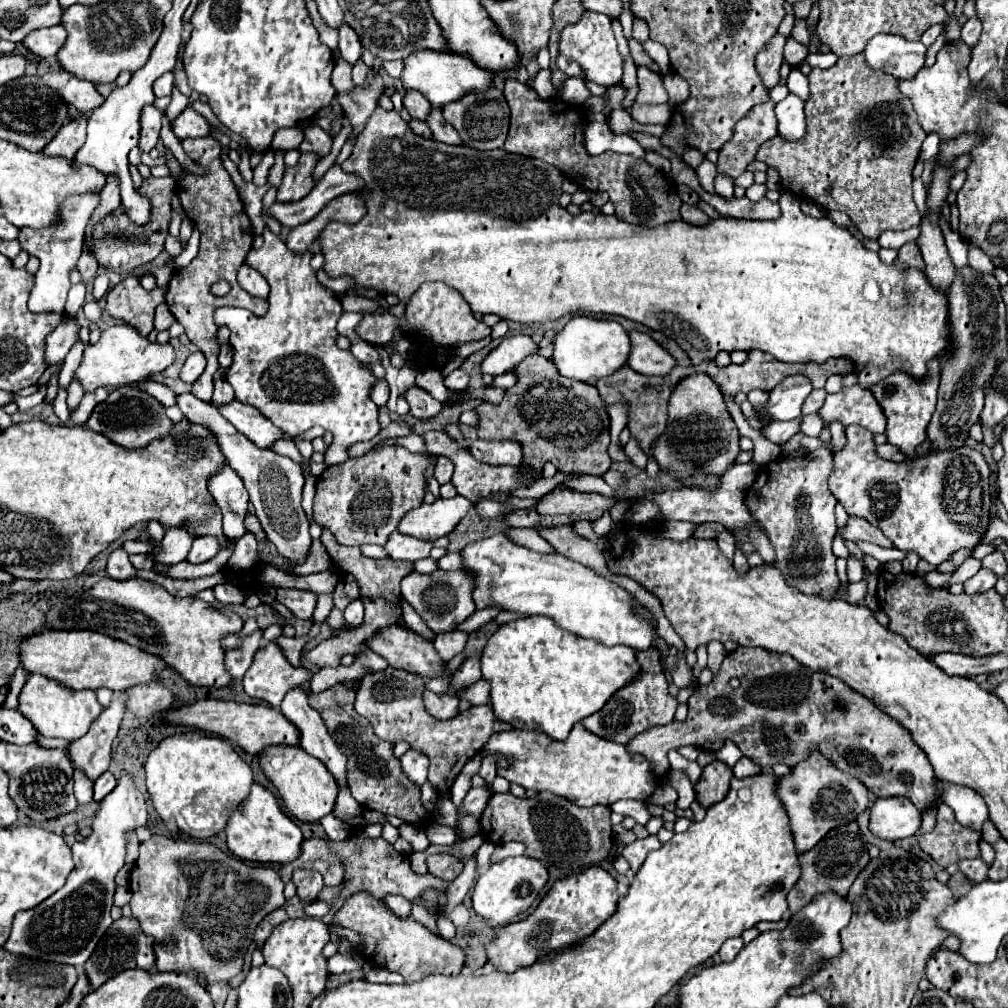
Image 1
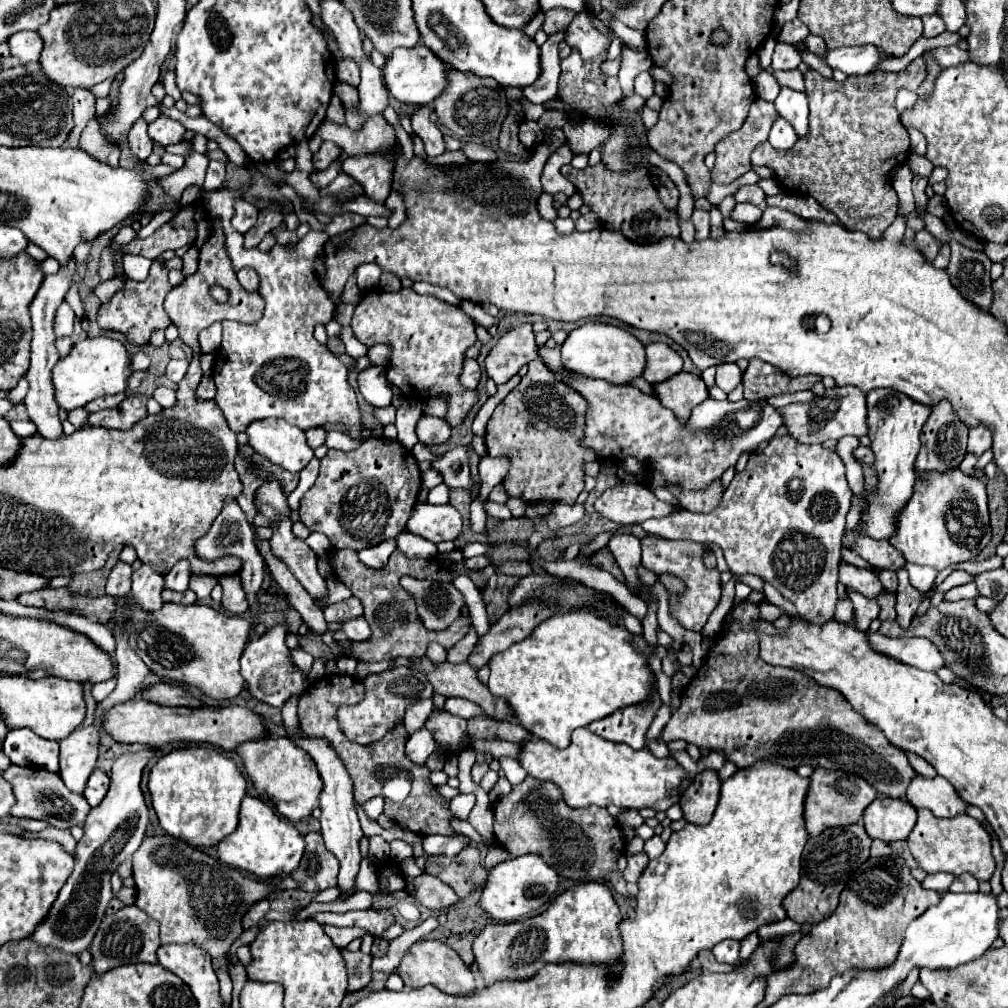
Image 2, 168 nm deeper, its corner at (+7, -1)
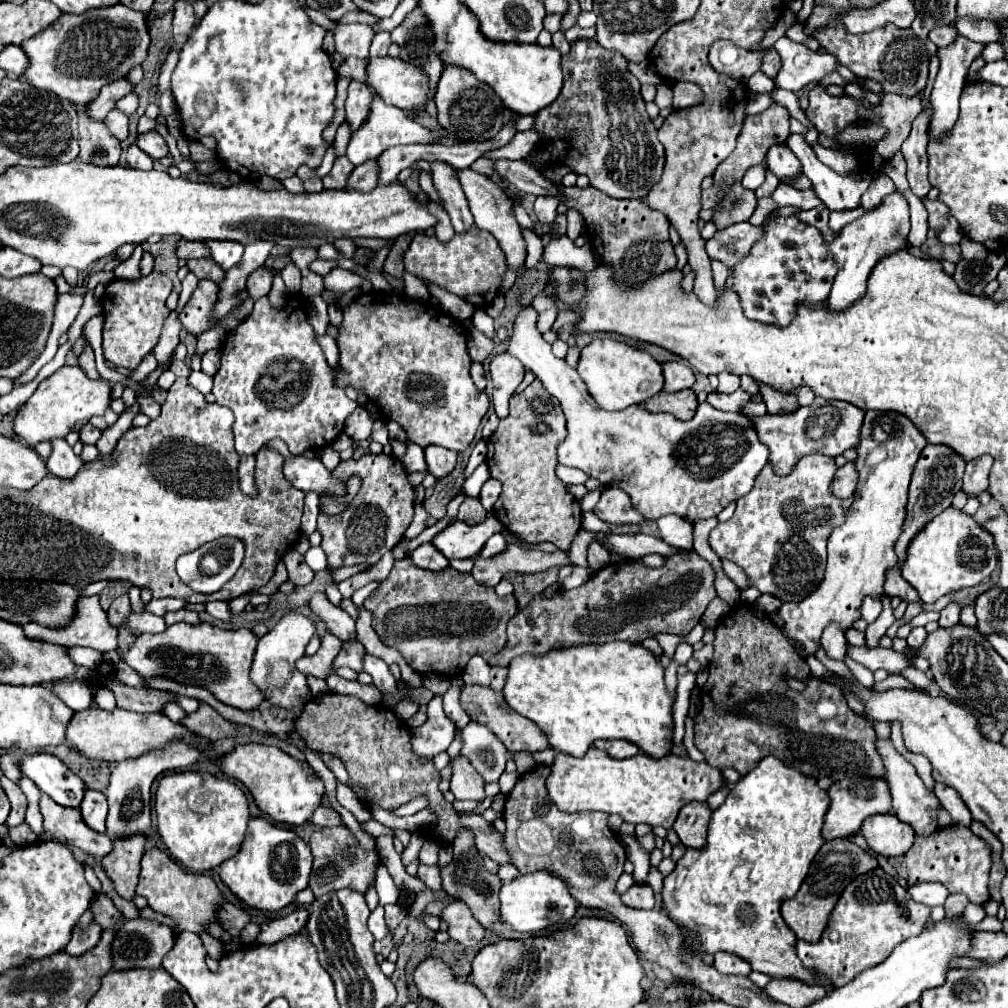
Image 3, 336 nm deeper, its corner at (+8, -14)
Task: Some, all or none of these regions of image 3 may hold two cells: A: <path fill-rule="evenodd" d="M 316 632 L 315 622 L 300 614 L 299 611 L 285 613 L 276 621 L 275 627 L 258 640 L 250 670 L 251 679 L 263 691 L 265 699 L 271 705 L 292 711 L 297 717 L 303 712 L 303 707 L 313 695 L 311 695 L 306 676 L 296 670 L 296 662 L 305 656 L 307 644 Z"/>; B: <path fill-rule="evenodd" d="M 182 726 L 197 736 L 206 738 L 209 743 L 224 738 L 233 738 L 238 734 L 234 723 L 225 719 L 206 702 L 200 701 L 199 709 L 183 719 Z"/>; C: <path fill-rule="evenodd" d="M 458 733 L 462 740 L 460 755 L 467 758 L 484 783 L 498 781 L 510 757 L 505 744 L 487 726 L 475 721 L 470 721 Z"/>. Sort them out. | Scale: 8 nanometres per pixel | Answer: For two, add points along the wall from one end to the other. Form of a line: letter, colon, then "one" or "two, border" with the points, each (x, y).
A: one
B: one
C: one

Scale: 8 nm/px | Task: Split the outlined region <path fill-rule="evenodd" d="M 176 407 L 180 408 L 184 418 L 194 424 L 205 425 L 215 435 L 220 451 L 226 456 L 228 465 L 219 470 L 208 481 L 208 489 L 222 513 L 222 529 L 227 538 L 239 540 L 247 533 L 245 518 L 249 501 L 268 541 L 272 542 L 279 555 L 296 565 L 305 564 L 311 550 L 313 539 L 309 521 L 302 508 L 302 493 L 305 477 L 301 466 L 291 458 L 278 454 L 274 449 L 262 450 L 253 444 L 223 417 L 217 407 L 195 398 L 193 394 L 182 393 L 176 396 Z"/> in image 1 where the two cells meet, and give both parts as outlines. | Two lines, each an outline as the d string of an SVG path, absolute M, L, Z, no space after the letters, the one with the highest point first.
M193 394L177 395L176 407L180 408L184 418L211 429L220 451L226 456L228 466L243 480L250 503L256 510L254 514L259 519L263 531L266 532L268 541L277 549L277 553L296 565L305 564L314 538L311 537L309 521L302 508L305 477L299 463L278 454L273 448L262 450L257 447L247 436L238 432L235 426L219 413L217 407L212 406L212 403L198 400Z
M226 465L224 469L219 470L219 472L210 478L208 481L208 489L222 513L222 529L225 536L227 536L228 539L231 538L231 540L243 538L245 533L247 533L245 518L248 514L247 507L250 500L241 477L239 477L231 467Z

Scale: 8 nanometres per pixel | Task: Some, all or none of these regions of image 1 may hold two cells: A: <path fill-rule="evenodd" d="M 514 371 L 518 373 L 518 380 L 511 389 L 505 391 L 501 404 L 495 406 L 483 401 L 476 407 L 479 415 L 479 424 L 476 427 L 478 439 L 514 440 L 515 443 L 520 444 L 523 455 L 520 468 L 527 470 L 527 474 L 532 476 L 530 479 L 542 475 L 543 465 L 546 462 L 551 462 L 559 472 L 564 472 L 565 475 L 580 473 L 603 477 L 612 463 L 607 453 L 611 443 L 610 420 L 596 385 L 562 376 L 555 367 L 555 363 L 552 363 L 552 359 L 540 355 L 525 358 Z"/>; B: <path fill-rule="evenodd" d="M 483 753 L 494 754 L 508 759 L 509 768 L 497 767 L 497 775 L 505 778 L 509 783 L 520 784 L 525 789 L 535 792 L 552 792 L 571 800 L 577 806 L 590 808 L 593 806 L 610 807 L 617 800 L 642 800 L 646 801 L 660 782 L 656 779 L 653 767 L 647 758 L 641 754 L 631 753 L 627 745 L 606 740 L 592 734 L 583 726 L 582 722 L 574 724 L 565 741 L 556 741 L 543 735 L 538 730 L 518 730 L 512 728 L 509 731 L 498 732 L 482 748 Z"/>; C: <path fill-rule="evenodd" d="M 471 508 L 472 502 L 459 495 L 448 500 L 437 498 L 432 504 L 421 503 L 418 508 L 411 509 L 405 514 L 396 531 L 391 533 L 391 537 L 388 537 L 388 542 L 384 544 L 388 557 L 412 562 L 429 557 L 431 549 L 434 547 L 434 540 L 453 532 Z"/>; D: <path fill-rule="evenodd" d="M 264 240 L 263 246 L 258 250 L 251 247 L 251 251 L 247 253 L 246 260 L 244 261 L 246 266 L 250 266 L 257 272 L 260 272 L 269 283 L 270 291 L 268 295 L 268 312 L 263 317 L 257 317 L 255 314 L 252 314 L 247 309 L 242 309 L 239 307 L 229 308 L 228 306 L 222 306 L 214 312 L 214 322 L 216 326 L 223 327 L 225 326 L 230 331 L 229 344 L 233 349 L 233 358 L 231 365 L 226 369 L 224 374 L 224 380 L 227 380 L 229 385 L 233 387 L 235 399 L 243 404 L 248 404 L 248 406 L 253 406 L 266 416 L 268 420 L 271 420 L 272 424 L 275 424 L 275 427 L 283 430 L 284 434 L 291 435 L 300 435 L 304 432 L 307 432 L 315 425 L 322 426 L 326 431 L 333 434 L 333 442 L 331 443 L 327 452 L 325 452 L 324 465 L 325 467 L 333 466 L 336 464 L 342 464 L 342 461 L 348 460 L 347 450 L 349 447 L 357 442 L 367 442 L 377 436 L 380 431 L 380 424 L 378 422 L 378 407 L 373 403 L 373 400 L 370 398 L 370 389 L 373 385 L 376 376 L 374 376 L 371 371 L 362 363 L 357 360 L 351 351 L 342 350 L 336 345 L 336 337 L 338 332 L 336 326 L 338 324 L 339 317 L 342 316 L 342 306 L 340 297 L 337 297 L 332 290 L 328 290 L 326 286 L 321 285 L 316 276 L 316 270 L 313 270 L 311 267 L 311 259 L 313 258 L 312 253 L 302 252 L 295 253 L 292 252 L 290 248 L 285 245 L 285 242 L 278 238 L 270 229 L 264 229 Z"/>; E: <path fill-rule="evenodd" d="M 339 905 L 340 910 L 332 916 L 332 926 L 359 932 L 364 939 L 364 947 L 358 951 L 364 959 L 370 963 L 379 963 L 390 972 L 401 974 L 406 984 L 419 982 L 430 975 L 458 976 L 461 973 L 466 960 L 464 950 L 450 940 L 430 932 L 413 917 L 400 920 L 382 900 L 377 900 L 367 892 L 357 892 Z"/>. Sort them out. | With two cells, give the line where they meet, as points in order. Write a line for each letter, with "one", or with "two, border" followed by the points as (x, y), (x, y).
A: one
B: one
C: two, border (396, 531), (414, 537), (432, 542)
D: one
E: one

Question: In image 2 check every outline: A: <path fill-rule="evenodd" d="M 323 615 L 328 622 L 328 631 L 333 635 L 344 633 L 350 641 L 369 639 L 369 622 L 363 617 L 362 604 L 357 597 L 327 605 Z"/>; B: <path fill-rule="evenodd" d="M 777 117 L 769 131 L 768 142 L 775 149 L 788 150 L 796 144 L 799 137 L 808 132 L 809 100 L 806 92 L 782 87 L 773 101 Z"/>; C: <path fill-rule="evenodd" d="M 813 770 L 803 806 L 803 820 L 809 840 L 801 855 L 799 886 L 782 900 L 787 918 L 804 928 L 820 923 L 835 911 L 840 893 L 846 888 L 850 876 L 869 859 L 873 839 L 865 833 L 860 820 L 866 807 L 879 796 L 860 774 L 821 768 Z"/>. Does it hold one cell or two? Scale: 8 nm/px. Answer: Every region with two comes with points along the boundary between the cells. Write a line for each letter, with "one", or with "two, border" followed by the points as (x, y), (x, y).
A: two, border (362, 616), (349, 617), (343, 621), (328, 622)
B: two, border (779, 115), (784, 116), (793, 126), (798, 138)
C: two, border (859, 821), (826, 828), (809, 838)

